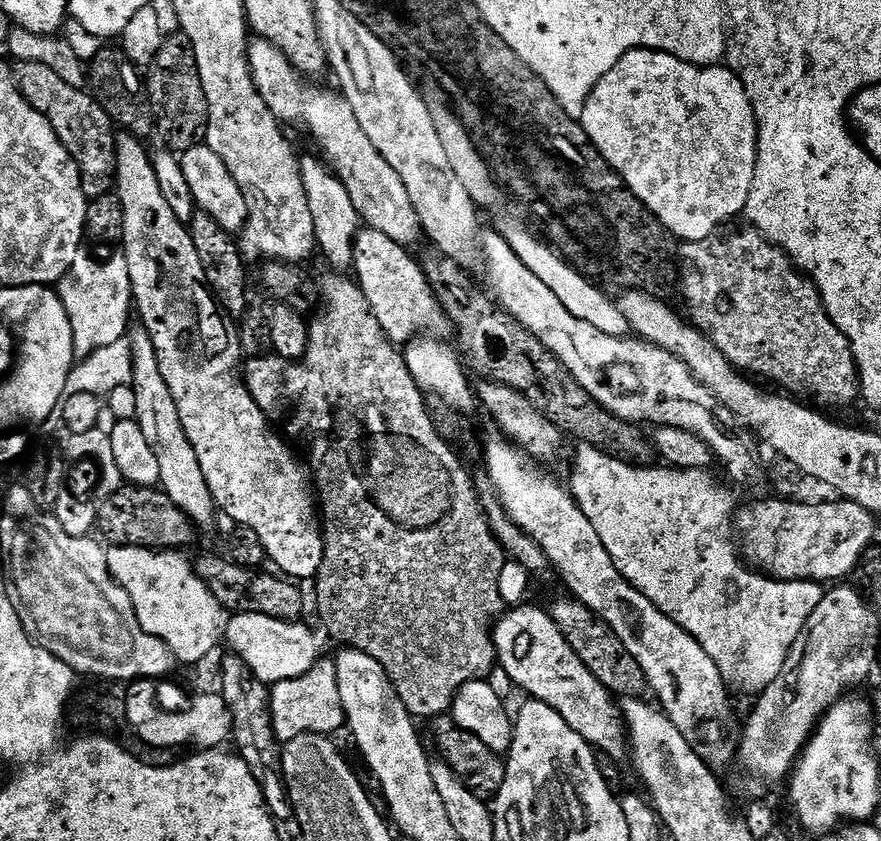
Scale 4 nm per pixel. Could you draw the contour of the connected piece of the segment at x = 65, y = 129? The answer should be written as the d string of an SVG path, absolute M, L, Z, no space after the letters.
M23 61L17 63L16 66L17 68L14 68L14 83L24 96L24 101L47 118L54 134L62 142L62 146L66 146L66 150L74 158L81 173L85 177L104 176L108 171L111 173L117 167L118 132L101 104L93 100L84 88L75 88L70 86L70 83L64 82L49 66L34 61Z

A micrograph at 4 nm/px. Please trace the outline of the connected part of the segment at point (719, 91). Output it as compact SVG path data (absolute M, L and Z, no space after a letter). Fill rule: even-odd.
M633 48L597 82L596 89L578 112L580 124L593 146L624 179L625 188L680 242L705 240L711 232L739 216L748 206L754 182L758 139L756 109L743 79L730 69L720 67L687 64L654 48ZM602 108L608 108L608 124L602 120Z

